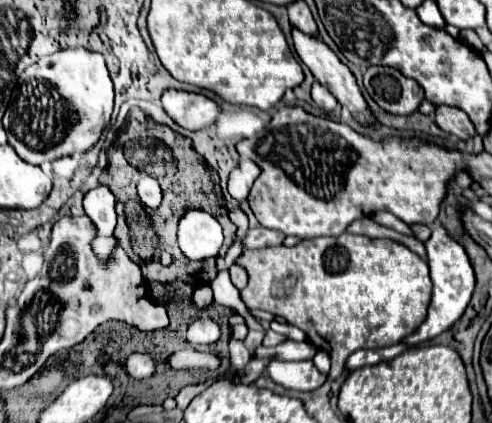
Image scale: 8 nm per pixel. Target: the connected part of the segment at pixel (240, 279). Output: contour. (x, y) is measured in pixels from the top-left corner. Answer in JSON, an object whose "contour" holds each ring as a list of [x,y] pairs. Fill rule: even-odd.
{"contour":[[[238,264],[230,266],[230,276],[232,276],[232,282],[234,282],[236,288],[244,288],[246,282],[248,282],[248,274],[246,274],[246,270],[244,270],[242,266],[238,266]]]}

